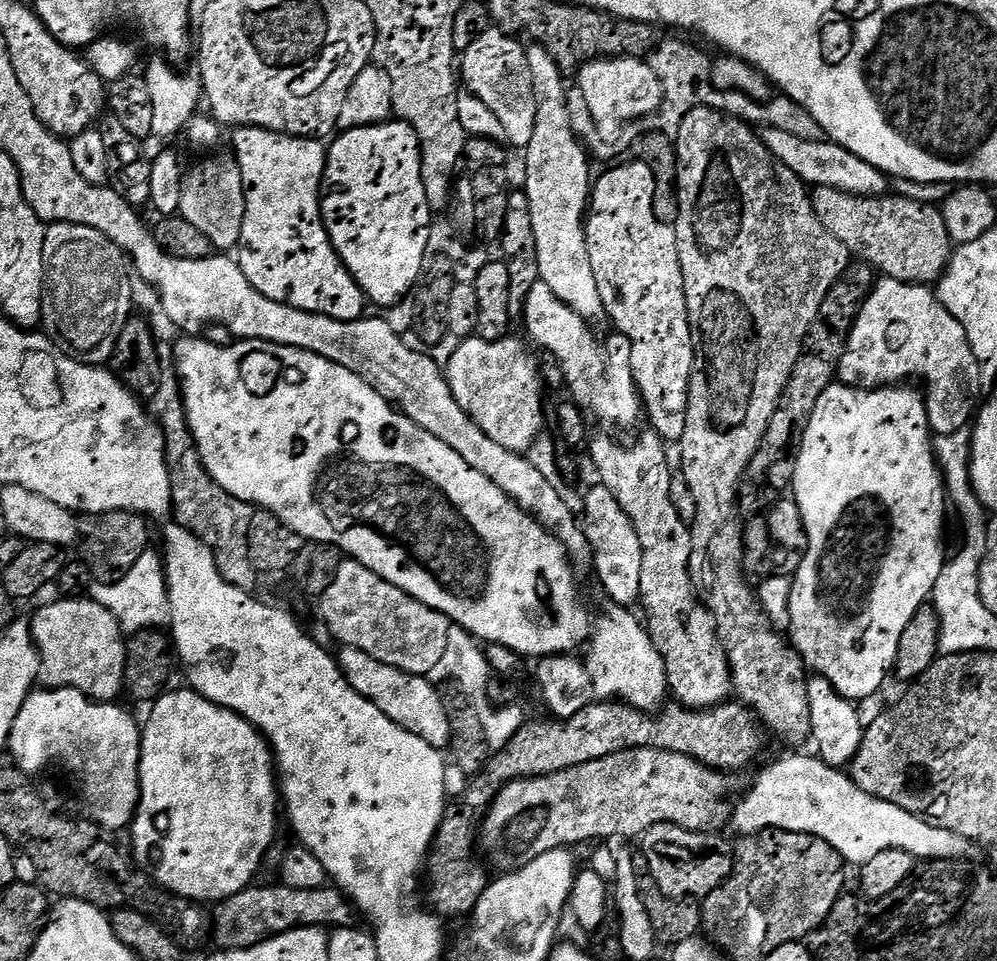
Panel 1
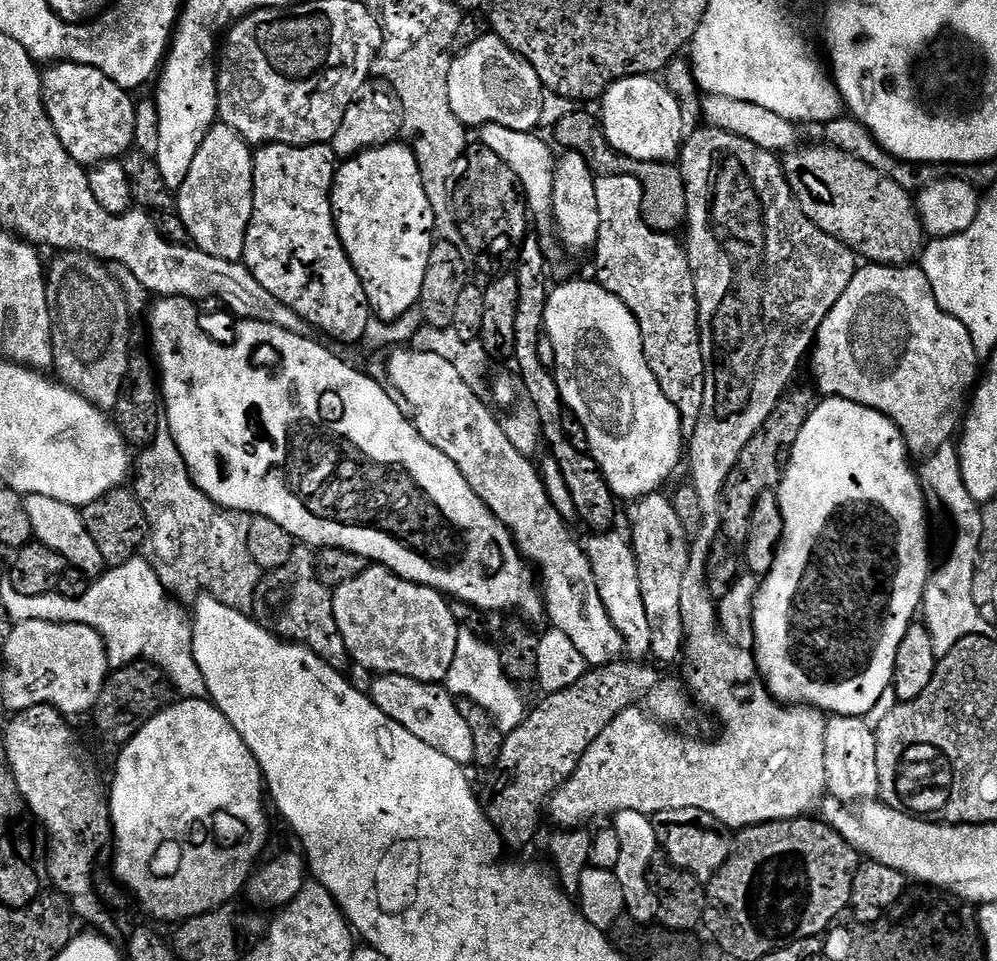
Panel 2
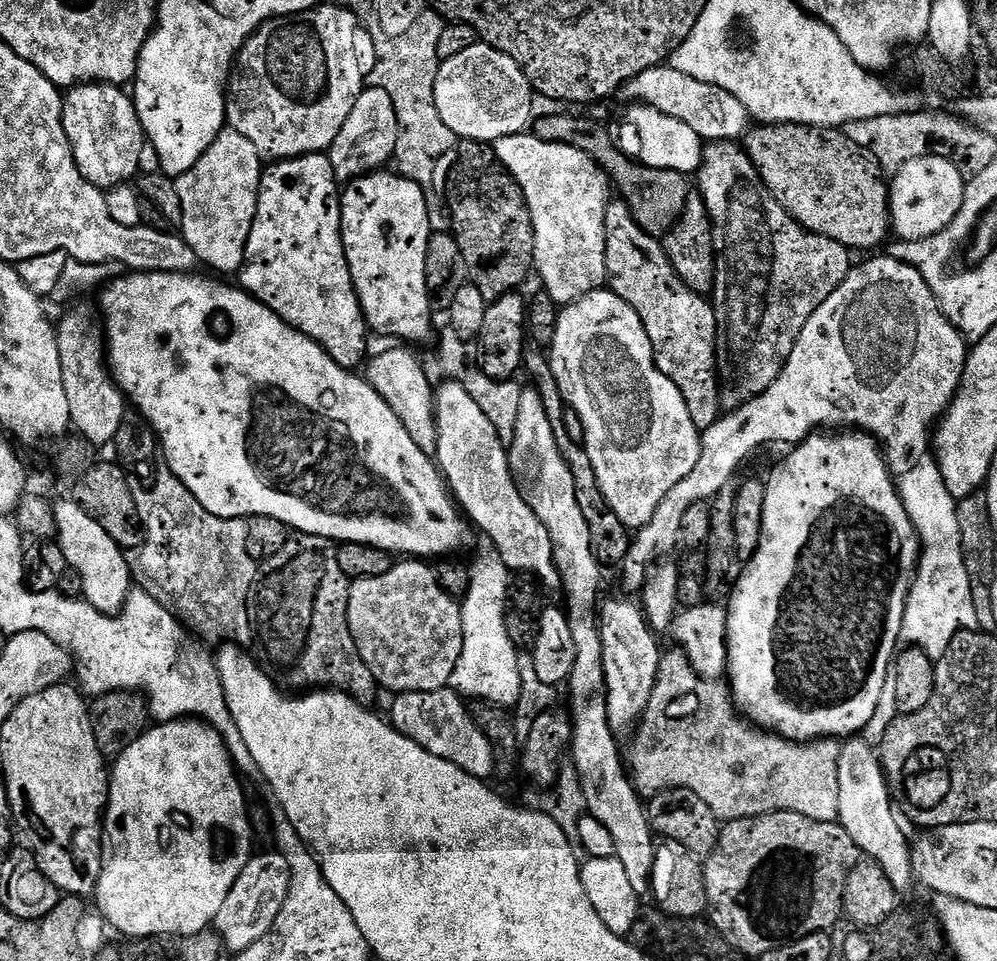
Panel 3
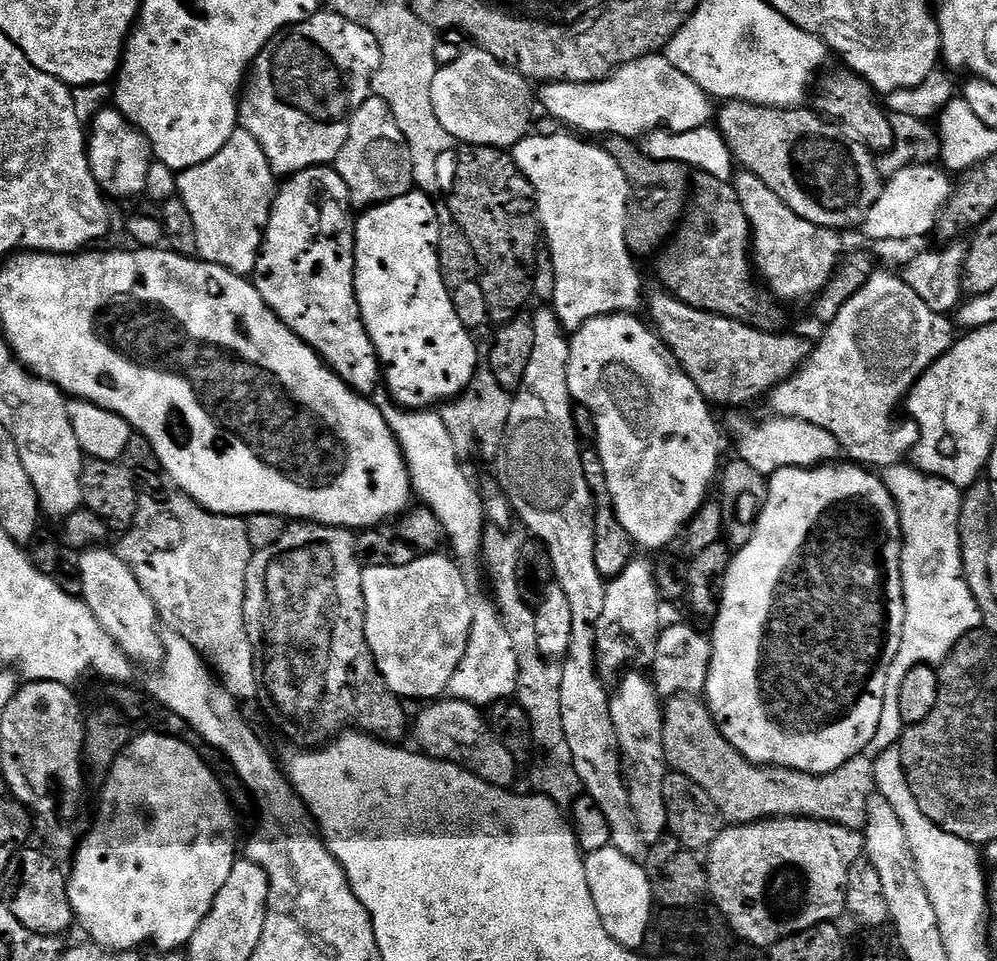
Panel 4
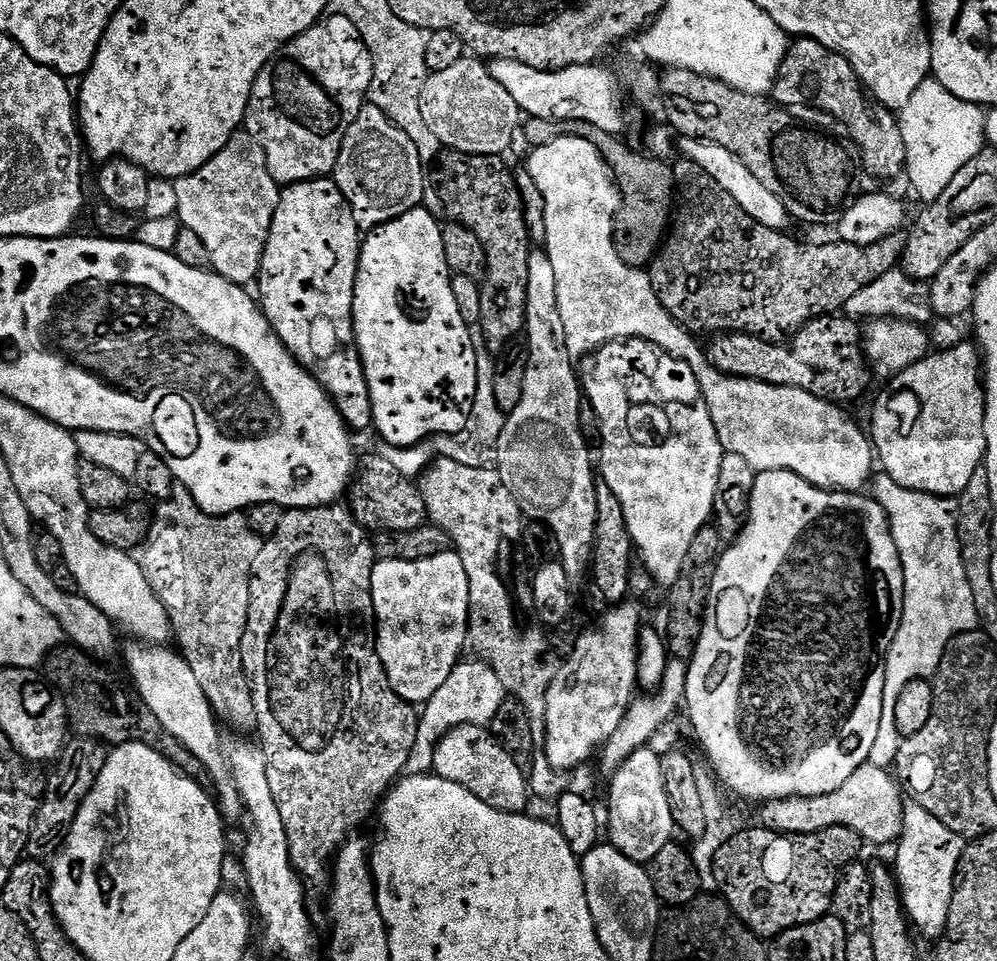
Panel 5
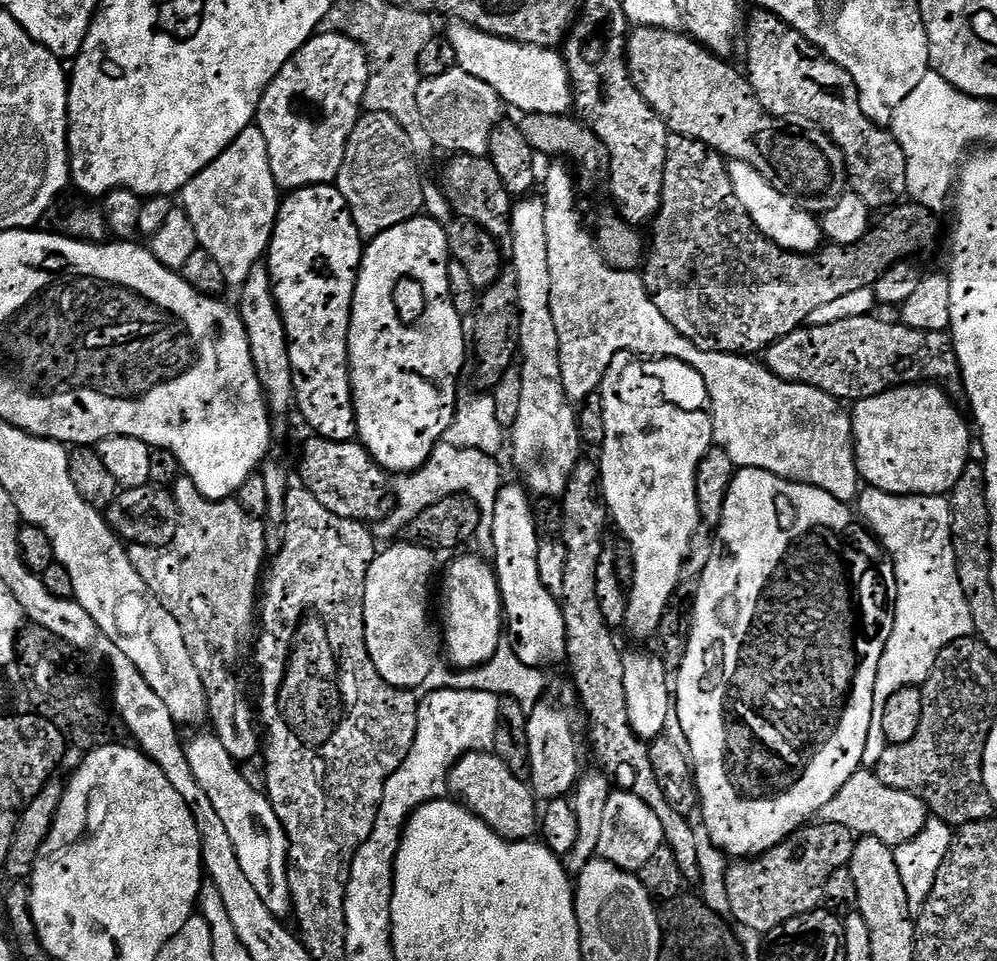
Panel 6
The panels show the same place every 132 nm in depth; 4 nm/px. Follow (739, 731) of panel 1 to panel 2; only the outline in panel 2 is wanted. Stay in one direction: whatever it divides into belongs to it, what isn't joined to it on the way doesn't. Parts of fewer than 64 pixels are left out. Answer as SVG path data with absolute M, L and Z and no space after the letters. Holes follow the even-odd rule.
M613 662L589 667L588 673L578 678L574 686L561 692L547 693L543 697L544 701L533 712L531 709L515 730L505 735L496 765L490 769L489 776L492 777L488 780L488 789L482 792L484 812L502 839L517 840L518 843L524 844L531 838L532 827L535 826L536 819L542 816L542 809L547 805L552 793L558 791L570 779L582 754L586 754L594 738L598 738L598 734L602 734L602 730L606 730L606 726L610 726L610 722L614 722L614 718L618 718L622 710L643 702L648 715L662 725L680 726L676 724L687 722L690 696L681 681L679 684L676 680L660 680L654 669L643 668L645 665L640 662L624 663Z

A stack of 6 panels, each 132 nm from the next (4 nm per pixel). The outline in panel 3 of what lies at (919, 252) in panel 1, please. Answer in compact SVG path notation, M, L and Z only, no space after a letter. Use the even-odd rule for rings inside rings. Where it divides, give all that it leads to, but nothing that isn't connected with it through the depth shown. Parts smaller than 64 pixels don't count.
M760 124L743 137L742 144L770 194L806 231L830 238L849 250L876 248L890 236L889 181L875 155L852 142L841 129Z

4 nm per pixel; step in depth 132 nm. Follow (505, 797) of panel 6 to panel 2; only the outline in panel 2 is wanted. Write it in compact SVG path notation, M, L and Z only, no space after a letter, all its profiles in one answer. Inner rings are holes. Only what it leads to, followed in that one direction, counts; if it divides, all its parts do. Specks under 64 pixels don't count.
M398 674L377 675L370 687L372 700L398 726L410 730L414 738L426 742L426 746L434 746L438 754L446 754L454 762L462 766L471 765L476 758L474 737L470 734L470 726L466 726L462 714L458 714L457 697L440 684L423 684Z

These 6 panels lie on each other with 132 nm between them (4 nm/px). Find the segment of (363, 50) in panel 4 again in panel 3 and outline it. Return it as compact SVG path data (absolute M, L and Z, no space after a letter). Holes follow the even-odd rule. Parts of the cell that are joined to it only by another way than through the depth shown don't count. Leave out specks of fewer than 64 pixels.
M324 2L309 12L267 20L244 43L244 49L234 61L224 101L227 127L250 138L261 157L268 159L269 156L269 161L327 153L334 138L338 138L338 130L342 130L346 118L350 118L354 102L358 102L369 83L376 65L372 36L350 9L332 4Z

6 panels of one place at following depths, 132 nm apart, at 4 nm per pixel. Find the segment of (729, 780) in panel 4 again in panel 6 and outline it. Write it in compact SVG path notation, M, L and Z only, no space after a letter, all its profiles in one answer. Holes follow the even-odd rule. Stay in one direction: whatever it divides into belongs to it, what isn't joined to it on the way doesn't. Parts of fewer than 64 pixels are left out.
M861 770L853 774L850 782L846 782L846 786L842 786L842 790L838 790L838 794L834 794L826 806L822 806L819 819L826 824L846 826L846 830L857 837L878 838L878 842L886 842L894 850L910 842L910 838L923 830L930 819L930 813L914 794L886 786L886 782L878 779L875 771Z

